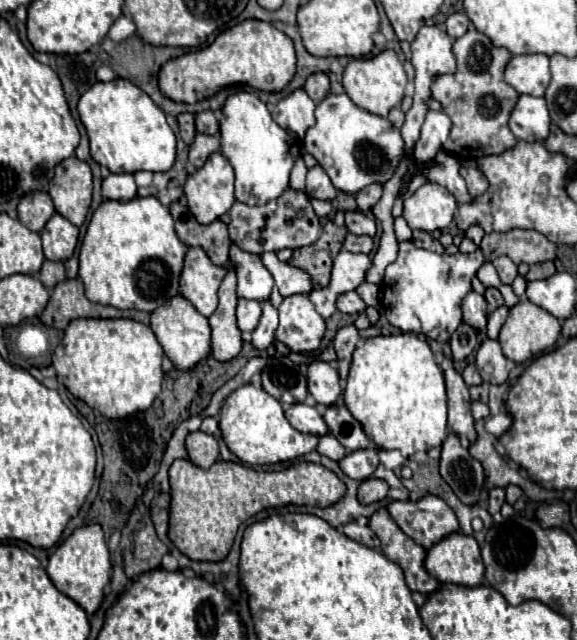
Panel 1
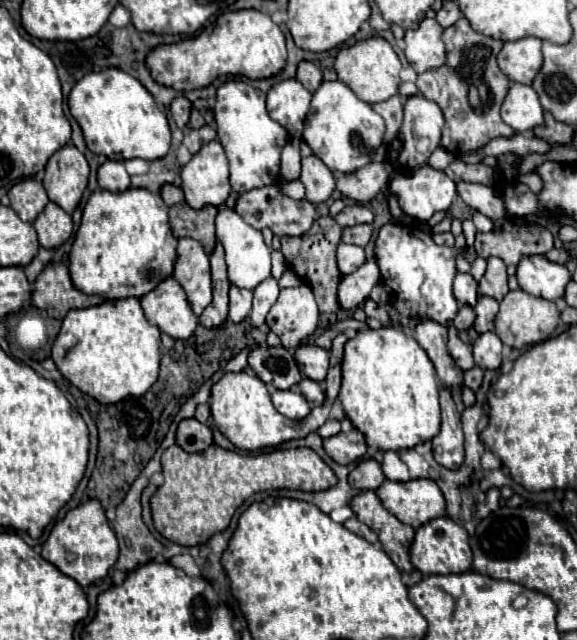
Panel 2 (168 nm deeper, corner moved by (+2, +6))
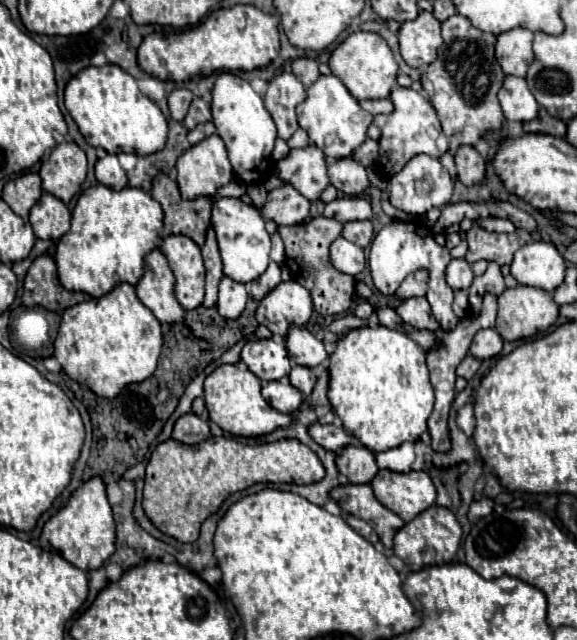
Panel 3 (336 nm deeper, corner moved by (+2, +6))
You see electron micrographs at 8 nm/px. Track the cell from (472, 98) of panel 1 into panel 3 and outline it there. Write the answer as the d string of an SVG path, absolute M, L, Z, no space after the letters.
M455 14L453 18L447 18L441 24L441 34L445 46L439 58L423 70L421 84L429 102L437 110L445 136L449 138L449 152L455 154L459 146L475 146L487 132L503 128L505 116L497 102L497 92L503 86L505 74L495 60L497 38L477 30L465 16Z

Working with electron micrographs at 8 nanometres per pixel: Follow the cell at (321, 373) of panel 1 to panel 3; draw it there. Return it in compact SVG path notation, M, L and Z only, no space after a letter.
M291 326L289 334L285 338L285 346L289 342L289 358L297 366L315 368L327 358L327 350L319 338L315 338L307 328Z

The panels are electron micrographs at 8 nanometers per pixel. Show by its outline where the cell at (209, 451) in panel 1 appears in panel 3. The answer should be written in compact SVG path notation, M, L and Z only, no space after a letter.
M193 412L189 414L183 414L177 422L175 422L175 428L173 428L173 438L187 444L187 446L195 446L199 442L205 442L207 438L211 438L211 432L209 432L209 424L195 416Z

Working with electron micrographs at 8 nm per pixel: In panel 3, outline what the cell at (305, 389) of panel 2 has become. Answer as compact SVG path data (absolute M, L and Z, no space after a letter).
M295 366L291 370L291 374L289 374L289 380L305 398L311 396L311 392L313 392L313 388L317 384L315 372L313 370L305 370L305 366Z

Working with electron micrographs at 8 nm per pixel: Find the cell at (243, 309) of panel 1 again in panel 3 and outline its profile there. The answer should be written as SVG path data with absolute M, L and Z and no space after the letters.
M223 276L219 286L219 302L217 302L217 310L223 318L239 318L241 312L245 310L247 298L249 294L243 284Z

